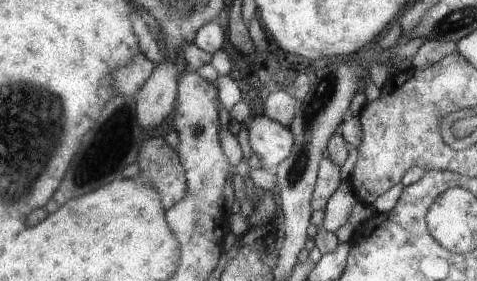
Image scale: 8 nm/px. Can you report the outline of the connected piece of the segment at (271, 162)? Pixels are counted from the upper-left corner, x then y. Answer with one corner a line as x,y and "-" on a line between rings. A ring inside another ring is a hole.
264,113
251,118
252,122
248,127
248,143
253,153
258,153
264,161
262,169
274,171
283,161
286,161
294,151
294,133
292,128
284,127
283,123
266,116

